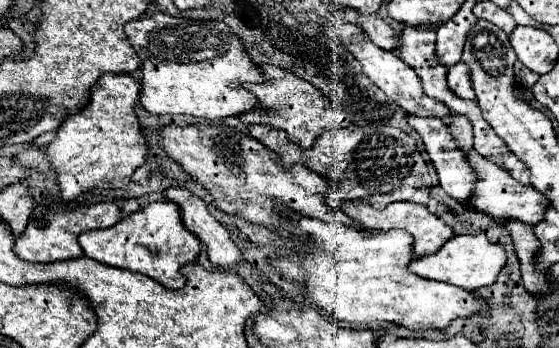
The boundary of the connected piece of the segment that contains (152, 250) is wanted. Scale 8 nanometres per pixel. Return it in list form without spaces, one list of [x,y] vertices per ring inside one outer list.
[[[153,201],[145,209],[123,217],[111,229],[85,231],[79,237],[79,245],[87,257],[111,267],[127,267],[129,271],[151,277],[167,289],[181,289],[185,285],[185,277],[179,269],[193,263],[201,251],[199,239],[185,229],[181,211],[171,201]]]

